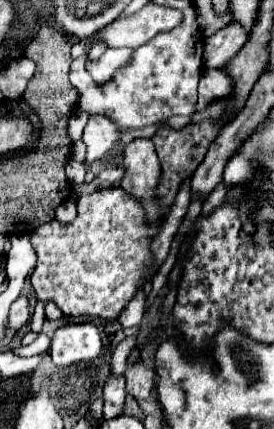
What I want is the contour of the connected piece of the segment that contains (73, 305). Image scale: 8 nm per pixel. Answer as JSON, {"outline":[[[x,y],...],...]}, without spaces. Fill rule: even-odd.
{"outline":[[[121,187],[97,189],[93,195],[77,199],[77,211],[73,223],[53,219],[49,225],[41,225],[31,233],[31,243],[37,253],[37,265],[29,277],[37,297],[31,317],[31,329],[35,333],[41,333],[45,305],[50,300],[69,318],[117,317],[141,281],[151,281],[157,271],[145,269],[151,261],[149,241],[157,231],[145,227],[141,205],[133,197],[127,197]]]}

